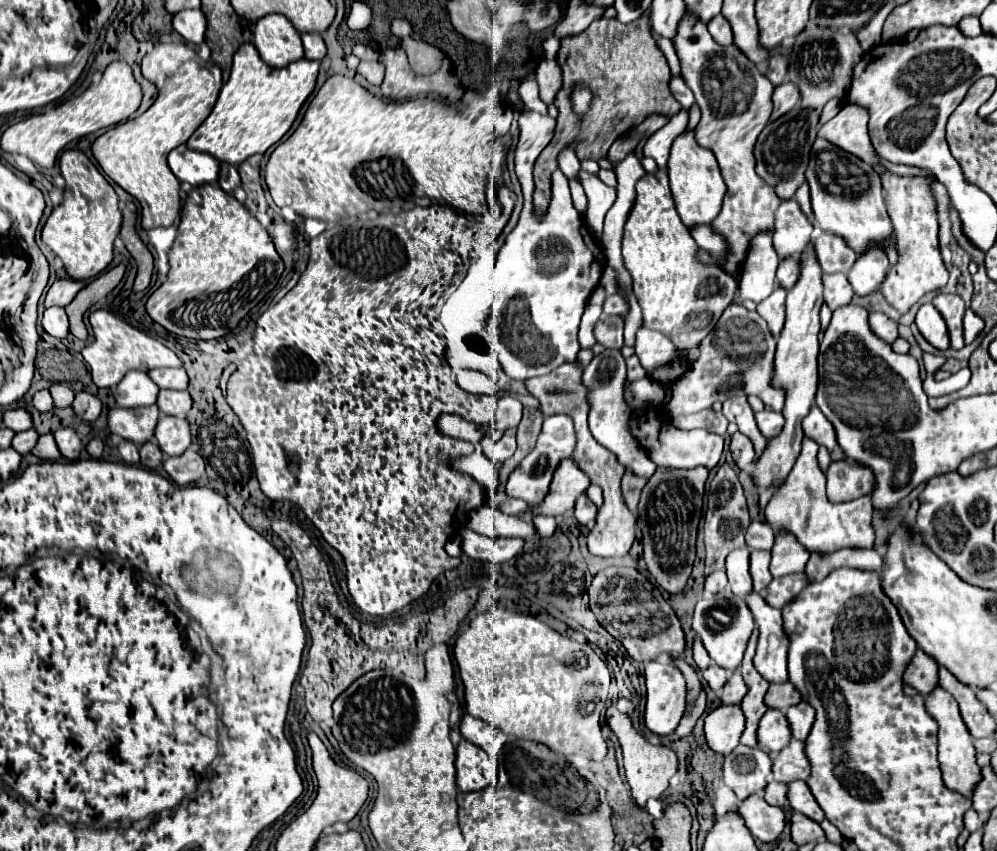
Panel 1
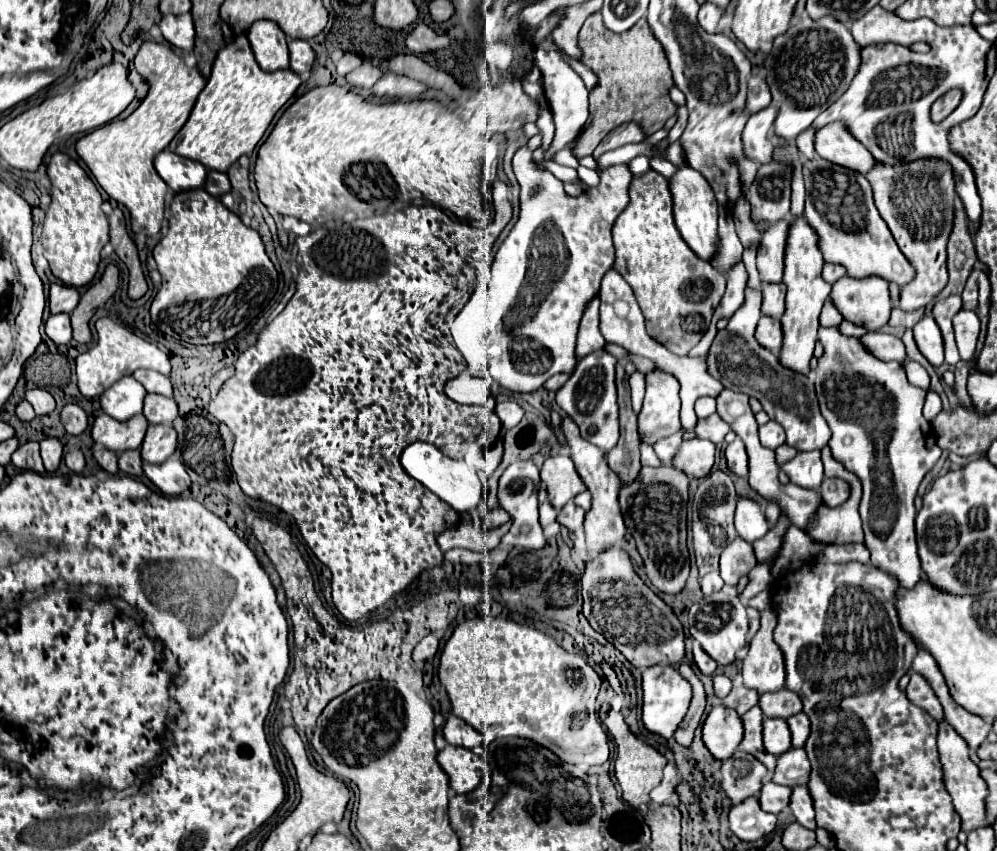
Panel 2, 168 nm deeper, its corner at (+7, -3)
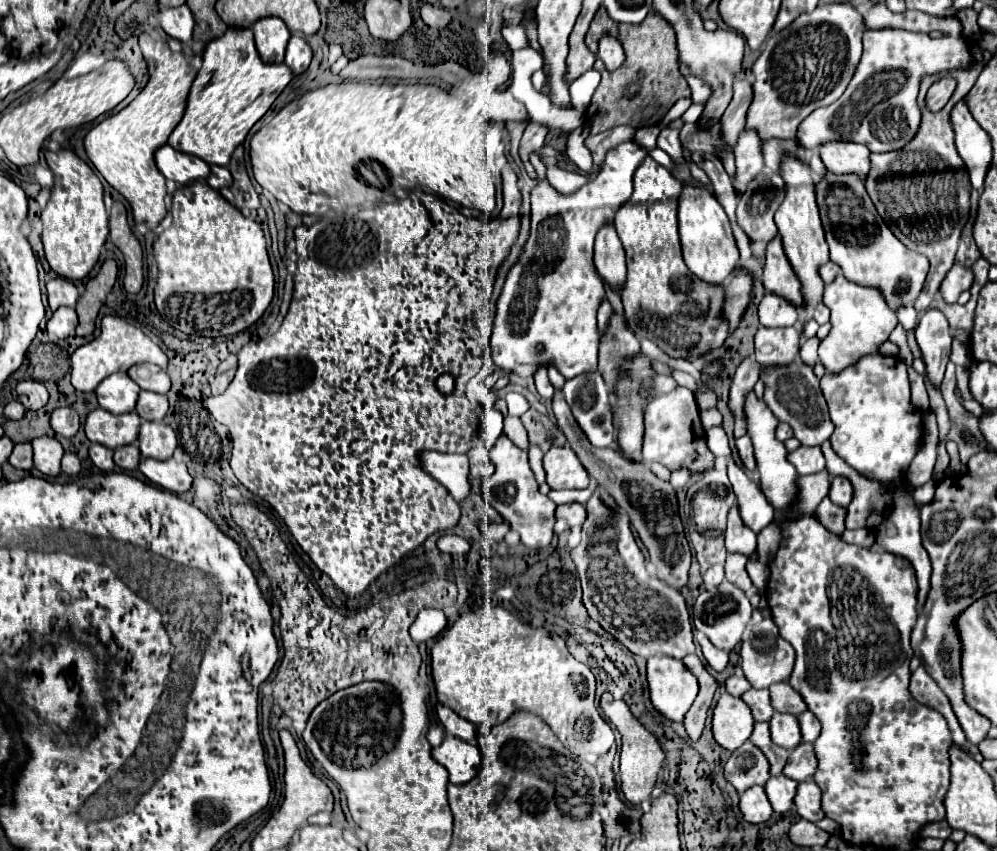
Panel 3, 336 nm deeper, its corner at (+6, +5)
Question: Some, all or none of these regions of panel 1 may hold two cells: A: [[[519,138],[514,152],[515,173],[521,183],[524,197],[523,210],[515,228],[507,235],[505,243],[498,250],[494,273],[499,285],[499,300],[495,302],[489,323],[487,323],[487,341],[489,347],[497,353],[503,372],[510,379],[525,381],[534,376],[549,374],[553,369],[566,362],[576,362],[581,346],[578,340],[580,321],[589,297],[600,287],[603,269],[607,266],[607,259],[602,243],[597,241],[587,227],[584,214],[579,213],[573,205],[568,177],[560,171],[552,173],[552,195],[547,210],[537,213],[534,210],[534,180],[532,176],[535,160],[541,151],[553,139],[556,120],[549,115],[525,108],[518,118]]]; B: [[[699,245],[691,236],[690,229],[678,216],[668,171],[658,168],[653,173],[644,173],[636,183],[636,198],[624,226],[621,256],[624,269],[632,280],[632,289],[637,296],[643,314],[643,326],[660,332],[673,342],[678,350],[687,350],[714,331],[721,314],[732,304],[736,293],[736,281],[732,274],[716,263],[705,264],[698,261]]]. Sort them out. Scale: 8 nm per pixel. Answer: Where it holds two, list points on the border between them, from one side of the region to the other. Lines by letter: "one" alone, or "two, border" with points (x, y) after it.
A: one
B: one

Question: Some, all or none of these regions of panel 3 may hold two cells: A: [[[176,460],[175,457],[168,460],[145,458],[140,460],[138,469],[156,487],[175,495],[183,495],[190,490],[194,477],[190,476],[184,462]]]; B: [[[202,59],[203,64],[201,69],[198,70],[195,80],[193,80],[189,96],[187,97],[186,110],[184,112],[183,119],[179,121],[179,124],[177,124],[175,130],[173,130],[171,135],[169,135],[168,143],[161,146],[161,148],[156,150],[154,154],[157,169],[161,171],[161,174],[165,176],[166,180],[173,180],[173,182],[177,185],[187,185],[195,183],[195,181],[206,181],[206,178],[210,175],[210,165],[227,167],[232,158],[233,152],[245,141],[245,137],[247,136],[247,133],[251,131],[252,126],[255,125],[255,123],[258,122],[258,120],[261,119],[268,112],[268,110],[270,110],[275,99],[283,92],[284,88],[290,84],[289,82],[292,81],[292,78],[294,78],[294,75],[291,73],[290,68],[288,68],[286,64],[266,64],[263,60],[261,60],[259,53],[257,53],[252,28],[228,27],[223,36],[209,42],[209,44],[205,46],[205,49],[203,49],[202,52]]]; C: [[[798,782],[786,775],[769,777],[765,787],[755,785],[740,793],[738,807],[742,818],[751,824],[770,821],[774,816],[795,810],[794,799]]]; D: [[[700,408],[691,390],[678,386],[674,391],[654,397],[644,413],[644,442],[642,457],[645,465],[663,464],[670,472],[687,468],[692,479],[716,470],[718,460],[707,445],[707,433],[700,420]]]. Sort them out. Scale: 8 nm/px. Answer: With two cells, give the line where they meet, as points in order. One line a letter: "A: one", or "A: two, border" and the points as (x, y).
A: one
B: two, border (168, 142), (176, 149), (200, 157), (209, 165)
C: two, border (764, 787), (764, 792), (775, 815)
D: one

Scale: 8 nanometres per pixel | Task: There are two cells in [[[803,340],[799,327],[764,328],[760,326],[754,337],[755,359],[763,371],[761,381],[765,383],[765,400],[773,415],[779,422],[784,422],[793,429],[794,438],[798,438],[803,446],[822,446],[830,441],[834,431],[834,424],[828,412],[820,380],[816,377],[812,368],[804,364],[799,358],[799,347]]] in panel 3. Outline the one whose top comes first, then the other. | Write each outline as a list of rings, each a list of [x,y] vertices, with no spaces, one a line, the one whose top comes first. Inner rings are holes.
[[[760,326],[754,337],[753,358],[763,370],[787,367],[799,358],[802,340],[799,327],[773,329]]]
[[[800,358],[787,367],[774,367],[770,370],[763,370],[760,375],[761,381],[765,383],[765,400],[773,415],[779,422],[784,422],[793,429],[794,438],[798,438],[803,446],[822,446],[830,441],[834,431],[834,424],[828,412],[827,401],[825,401],[820,380],[816,377],[812,368],[804,364]]]

